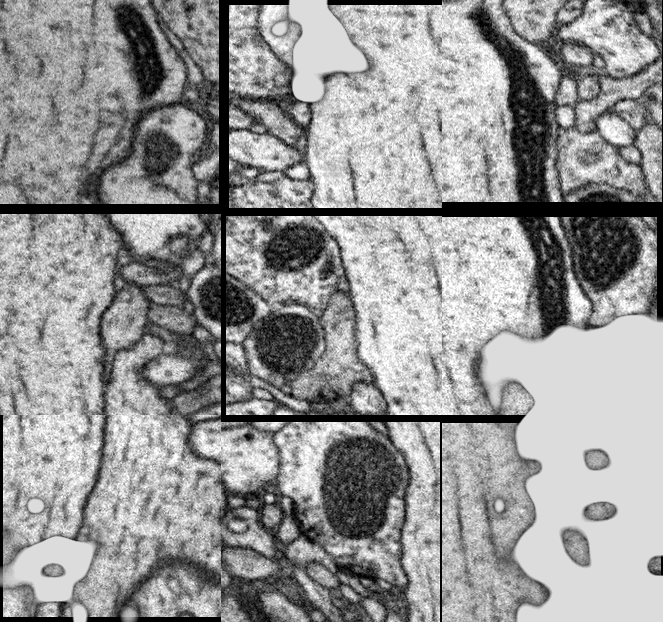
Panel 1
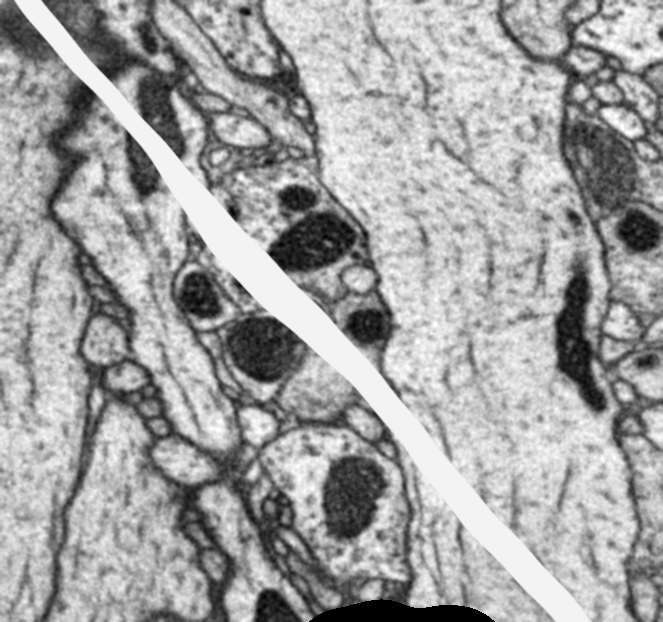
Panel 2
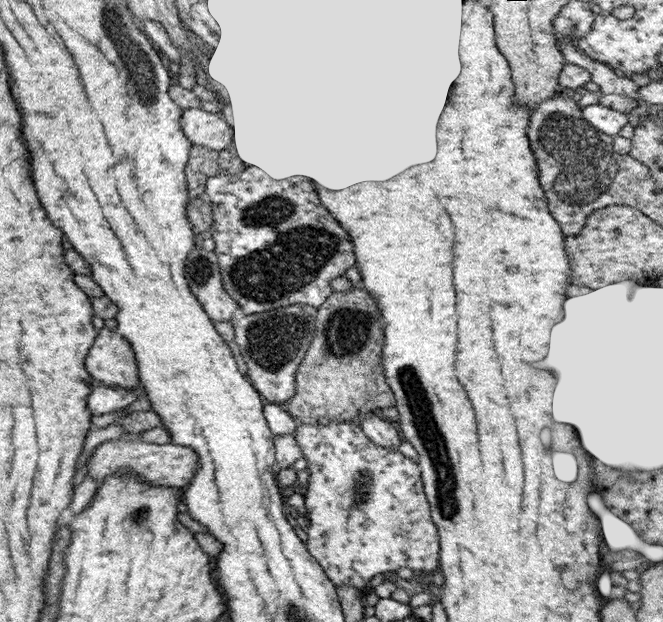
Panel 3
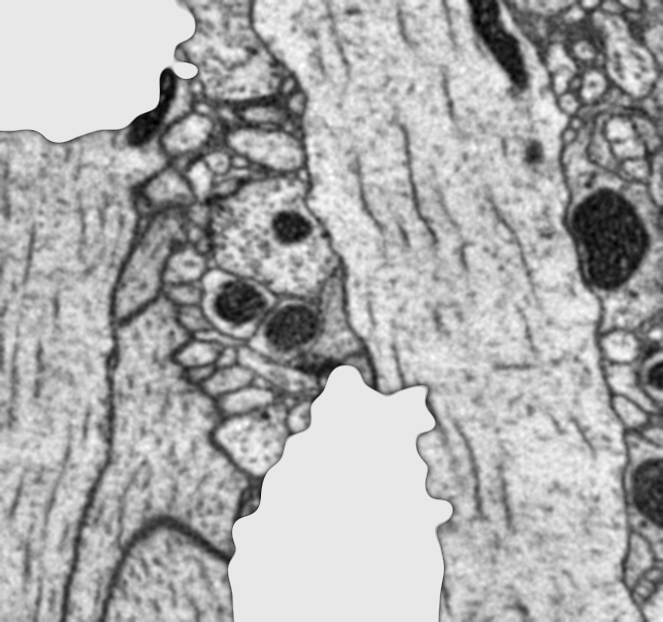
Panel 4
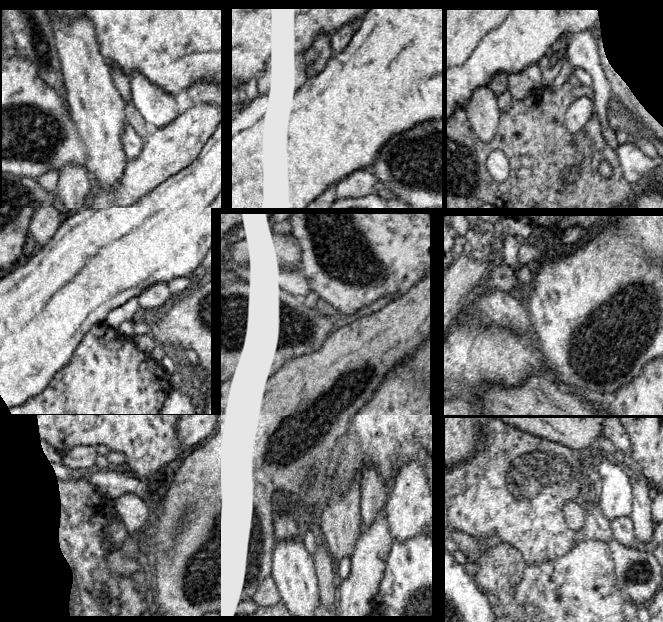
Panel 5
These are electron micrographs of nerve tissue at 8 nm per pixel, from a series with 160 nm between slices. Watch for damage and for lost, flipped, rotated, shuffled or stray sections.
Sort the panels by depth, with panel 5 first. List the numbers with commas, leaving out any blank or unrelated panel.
5, 3, 2, 1, 4

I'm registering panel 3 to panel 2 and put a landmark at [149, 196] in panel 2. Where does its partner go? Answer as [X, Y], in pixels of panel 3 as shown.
[156, 184]

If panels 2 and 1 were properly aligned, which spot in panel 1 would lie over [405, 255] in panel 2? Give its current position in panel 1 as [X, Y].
[385, 269]

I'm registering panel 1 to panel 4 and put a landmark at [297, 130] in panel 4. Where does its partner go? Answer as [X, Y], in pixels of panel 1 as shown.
[305, 134]

